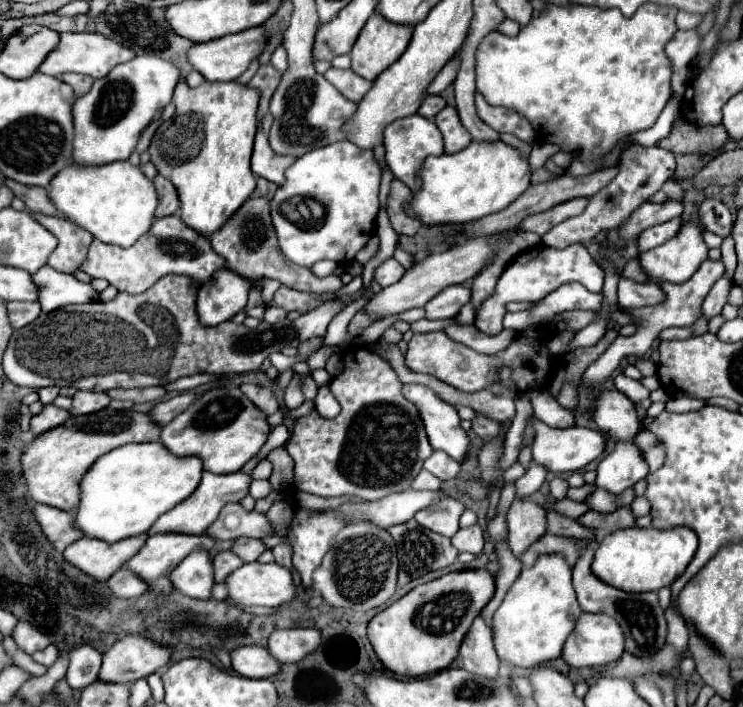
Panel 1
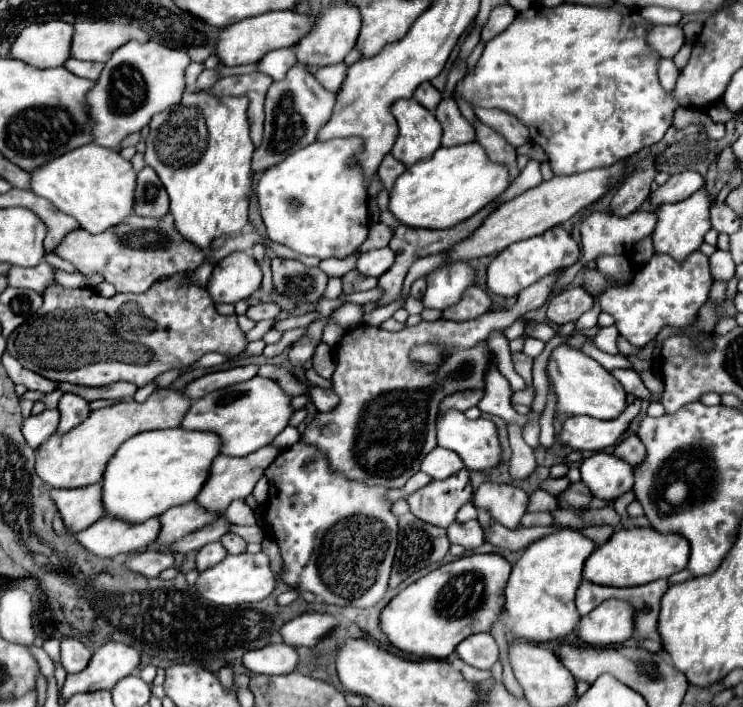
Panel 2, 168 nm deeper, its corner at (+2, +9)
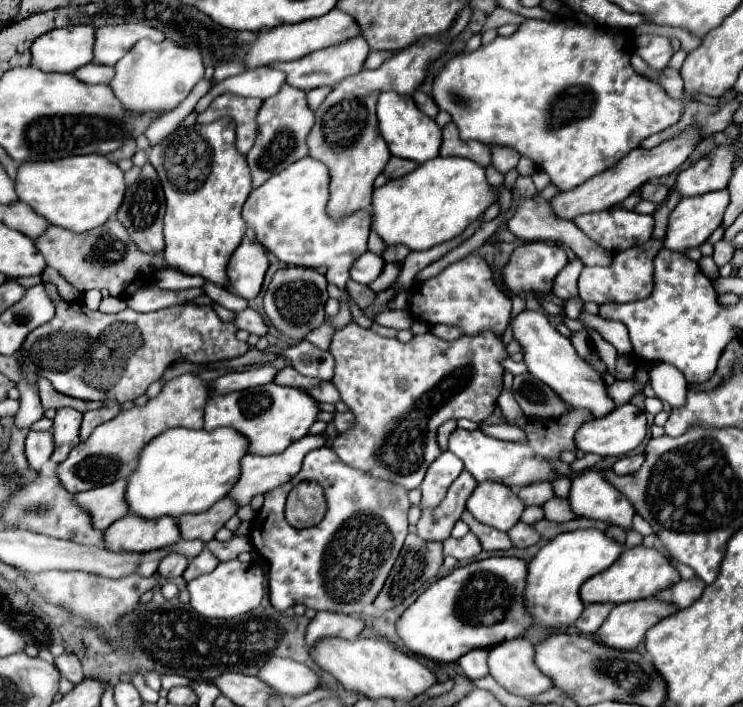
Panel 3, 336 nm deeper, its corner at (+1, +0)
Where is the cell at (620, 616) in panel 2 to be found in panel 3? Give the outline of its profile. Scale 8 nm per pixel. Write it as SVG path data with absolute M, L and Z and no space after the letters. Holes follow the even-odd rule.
M653 597L627 601L613 607L595 637L615 649L635 649L645 639L645 633L671 613L675 613L675 607Z

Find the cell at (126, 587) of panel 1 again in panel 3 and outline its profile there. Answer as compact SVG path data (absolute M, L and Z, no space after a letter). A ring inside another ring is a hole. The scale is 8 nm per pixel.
M169 553L169 555L161 561L161 565L159 565L159 569L157 569L157 575L163 577L163 579L181 577L183 571L185 571L185 567L187 567L187 563L189 563L187 557L177 555L177 553Z

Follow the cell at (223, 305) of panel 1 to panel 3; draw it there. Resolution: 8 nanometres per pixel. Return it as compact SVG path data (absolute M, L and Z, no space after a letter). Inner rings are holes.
M243 239L243 243L235 249L227 265L229 291L243 299L253 299L259 295L265 271L269 267L265 249L257 241Z

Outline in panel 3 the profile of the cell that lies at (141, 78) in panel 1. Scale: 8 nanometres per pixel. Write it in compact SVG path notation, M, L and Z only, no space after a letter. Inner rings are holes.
M141 39L115 65L115 77L109 85L127 111L165 115L191 93L195 83L203 79L203 71L203 59L197 49L181 49L171 41L151 43L149 39Z

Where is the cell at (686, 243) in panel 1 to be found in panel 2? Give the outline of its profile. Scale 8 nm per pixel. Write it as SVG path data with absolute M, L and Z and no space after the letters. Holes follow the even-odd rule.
M700 188L686 200L680 200L674 204L662 204L662 208L656 210L658 222L652 234L656 252L664 252L676 260L684 260L688 254L698 250L700 244L704 242L704 234L712 228L710 226L710 206L712 206L712 196L706 188Z

